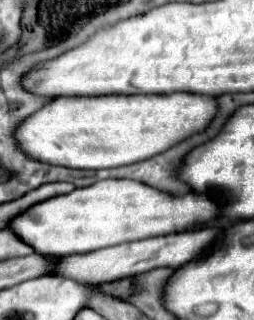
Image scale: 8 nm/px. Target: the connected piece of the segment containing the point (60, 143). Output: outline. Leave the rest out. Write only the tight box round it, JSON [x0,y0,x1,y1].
[17,93,219,169]

